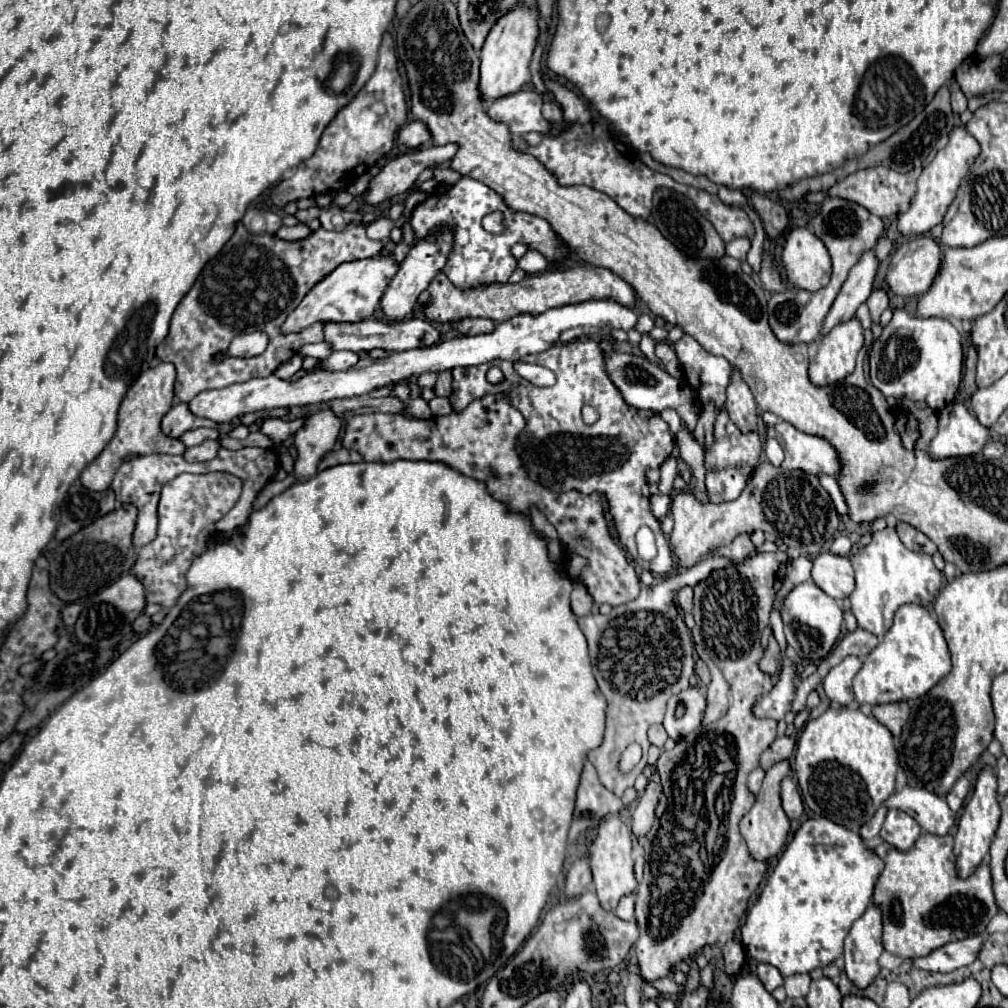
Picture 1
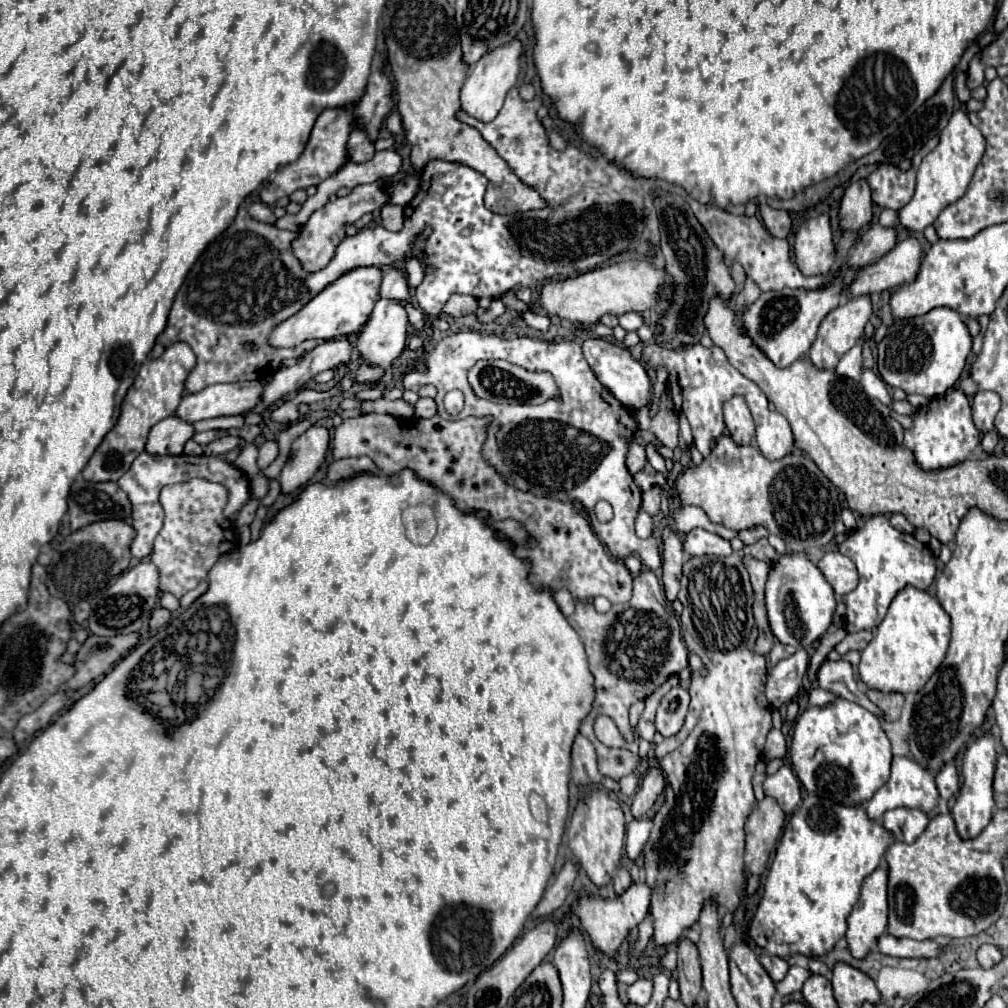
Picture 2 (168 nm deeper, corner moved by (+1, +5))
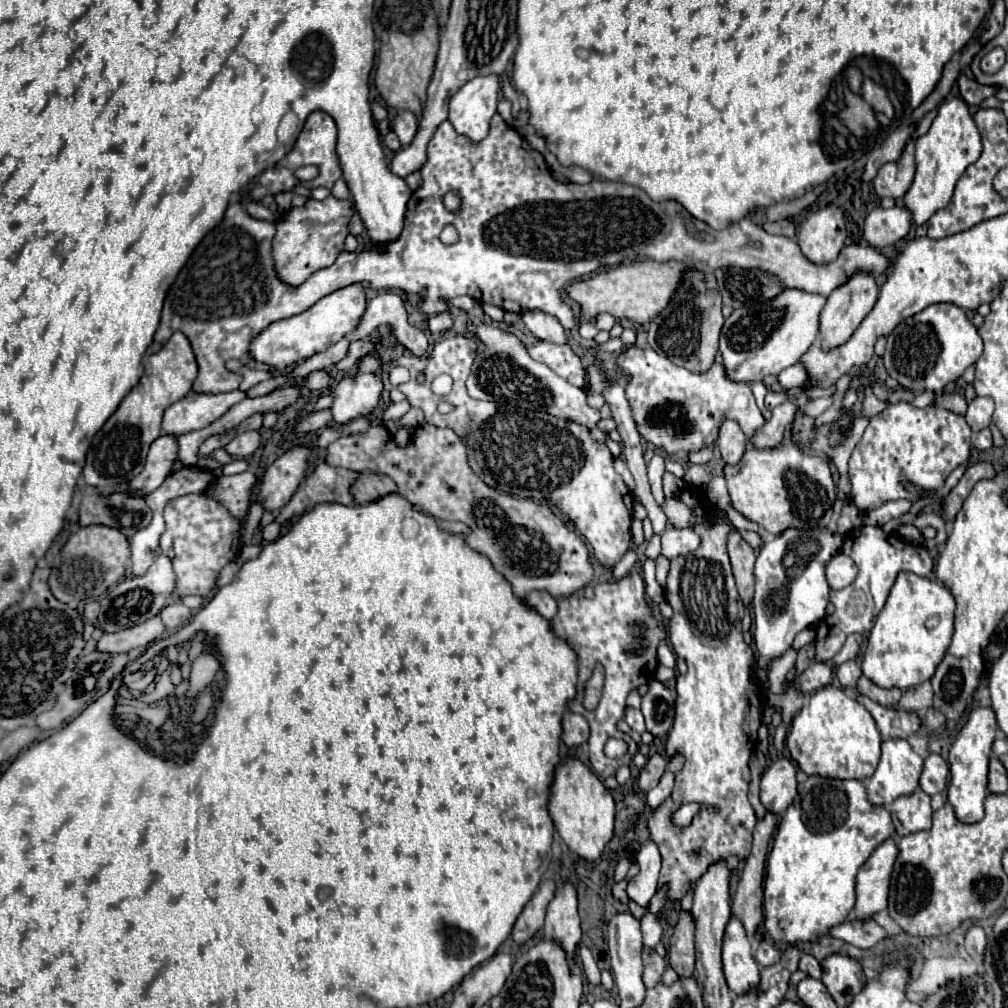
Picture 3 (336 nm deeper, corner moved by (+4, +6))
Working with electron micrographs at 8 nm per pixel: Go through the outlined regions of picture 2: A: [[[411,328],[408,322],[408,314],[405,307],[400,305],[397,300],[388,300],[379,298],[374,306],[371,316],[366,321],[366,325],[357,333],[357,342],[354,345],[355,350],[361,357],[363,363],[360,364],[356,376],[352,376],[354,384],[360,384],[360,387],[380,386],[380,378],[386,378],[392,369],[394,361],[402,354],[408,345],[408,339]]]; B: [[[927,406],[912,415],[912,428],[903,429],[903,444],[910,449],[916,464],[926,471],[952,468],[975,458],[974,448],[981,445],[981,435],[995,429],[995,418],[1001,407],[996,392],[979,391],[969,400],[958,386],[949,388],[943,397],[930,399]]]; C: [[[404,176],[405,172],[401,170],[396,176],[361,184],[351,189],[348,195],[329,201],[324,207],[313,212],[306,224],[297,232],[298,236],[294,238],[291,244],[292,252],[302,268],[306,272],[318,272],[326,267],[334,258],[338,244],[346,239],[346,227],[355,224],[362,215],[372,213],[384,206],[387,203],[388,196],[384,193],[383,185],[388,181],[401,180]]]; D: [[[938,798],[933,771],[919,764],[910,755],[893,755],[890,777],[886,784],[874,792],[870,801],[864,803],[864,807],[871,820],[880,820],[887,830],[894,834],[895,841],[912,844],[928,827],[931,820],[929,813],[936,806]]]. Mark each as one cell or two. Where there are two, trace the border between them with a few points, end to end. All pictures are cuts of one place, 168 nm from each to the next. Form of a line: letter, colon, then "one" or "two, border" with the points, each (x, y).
A: one
B: two, border (970, 400), (972, 421), (981, 434)
C: one
D: two, border (928, 813), (921, 809), (900, 806), (888, 809), (880, 819)

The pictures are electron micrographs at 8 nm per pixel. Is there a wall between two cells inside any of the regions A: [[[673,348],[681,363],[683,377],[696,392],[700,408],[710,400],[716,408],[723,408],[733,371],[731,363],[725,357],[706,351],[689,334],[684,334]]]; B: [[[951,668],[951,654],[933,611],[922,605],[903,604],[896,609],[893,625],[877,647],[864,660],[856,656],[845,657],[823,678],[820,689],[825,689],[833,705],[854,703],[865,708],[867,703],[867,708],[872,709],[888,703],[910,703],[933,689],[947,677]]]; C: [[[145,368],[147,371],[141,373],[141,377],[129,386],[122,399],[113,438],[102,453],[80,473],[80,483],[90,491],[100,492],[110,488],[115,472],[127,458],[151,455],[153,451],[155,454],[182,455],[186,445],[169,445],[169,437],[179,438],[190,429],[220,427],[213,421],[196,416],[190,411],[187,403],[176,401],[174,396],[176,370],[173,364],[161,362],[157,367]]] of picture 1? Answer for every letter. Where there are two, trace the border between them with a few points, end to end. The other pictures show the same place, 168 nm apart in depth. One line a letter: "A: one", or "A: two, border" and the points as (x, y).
A: one
B: two, border (864, 660), (851, 682), (853, 702)
C: two, border (175, 400), (160, 422), (160, 428), (169, 436)

